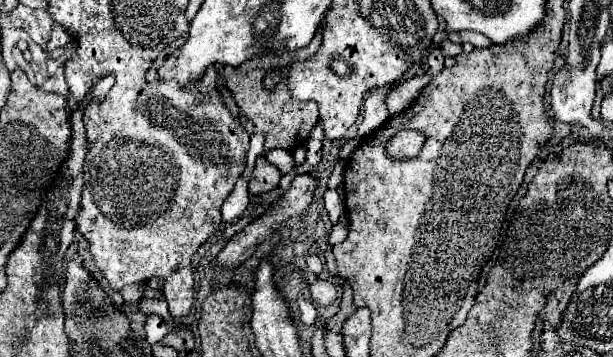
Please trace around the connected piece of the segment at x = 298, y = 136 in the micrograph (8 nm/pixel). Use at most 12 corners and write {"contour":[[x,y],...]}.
{"contour":[[304,50],[268,52],[218,72],[240,114],[264,134],[264,152],[304,146],[320,114],[262,78],[274,66],[310,58]]}

